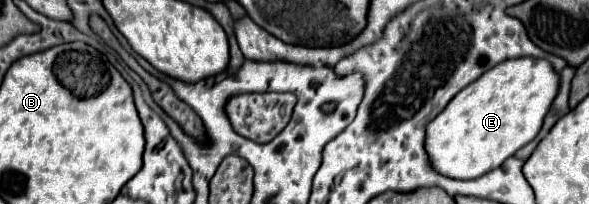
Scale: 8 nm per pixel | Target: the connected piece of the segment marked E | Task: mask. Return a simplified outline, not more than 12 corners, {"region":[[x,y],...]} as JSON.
{"region":[[509,59],[427,123],[439,175],[477,179],[533,141],[559,75]]}

